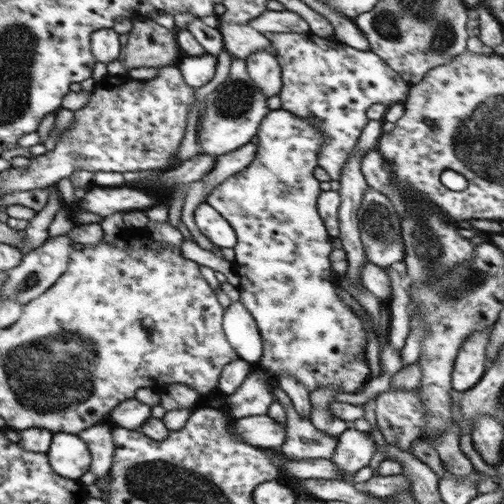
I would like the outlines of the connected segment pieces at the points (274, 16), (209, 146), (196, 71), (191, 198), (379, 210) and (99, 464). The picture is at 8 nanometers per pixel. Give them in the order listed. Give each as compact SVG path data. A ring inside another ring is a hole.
M268 9L267 12L250 21L247 25L262 34L266 34L266 32L302 34L309 31L309 26L302 16L286 9L282 12Z
M233 58L226 80L217 86L214 94L208 94L205 98L205 113L197 134L197 144L201 148L198 154L218 157L250 143L252 136L257 135L262 119L271 111L266 106L266 100L268 97L265 93L249 78L245 59Z
M205 54L204 56L183 55L177 61L177 67L180 69L183 81L196 89L212 80L216 63L217 57L213 54Z
M201 180L191 182L190 190L188 191L186 201L181 211L181 220L187 226L191 235L194 237L194 241L200 248L218 255L221 254L221 249L215 244L212 244L212 242L198 230L198 226L196 226L194 220L194 211L200 206L200 203L205 202L206 193L208 193L207 184L204 184Z
M369 187L362 199L357 214L362 246L368 262L386 271L392 264L402 262L405 257L405 242L402 236L401 222L394 204L384 193Z
M104 422L91 425L82 430L77 436L88 447L91 453L91 465L89 472L98 478L107 476L112 469L114 458L114 437L112 437L113 426Z

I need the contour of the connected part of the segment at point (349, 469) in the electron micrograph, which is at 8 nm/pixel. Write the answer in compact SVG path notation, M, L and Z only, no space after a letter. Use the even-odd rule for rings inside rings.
M349 428L338 437L337 448L330 459L345 472L343 476L350 483L356 472L372 460L376 448L369 434Z

